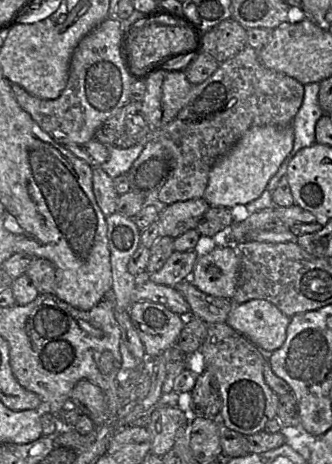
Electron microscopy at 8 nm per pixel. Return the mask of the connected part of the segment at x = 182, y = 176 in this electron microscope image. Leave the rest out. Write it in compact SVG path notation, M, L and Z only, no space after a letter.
M246 46L220 63L204 82L192 85L187 103L177 116L165 126L151 129L144 139L162 144L176 162L172 176L158 192L158 199L170 205L203 197L214 164L251 128L292 124L303 97L304 85L265 67L252 47Z

